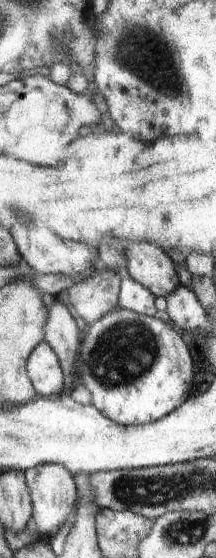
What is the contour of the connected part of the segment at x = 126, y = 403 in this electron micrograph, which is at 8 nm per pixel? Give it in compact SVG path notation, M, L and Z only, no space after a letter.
M115 307L86 329L78 356L78 374L83 386L90 390L92 403L102 413L122 425L154 423L177 410L187 398L193 382L193 360L179 332L160 319L151 318L123 307Z

